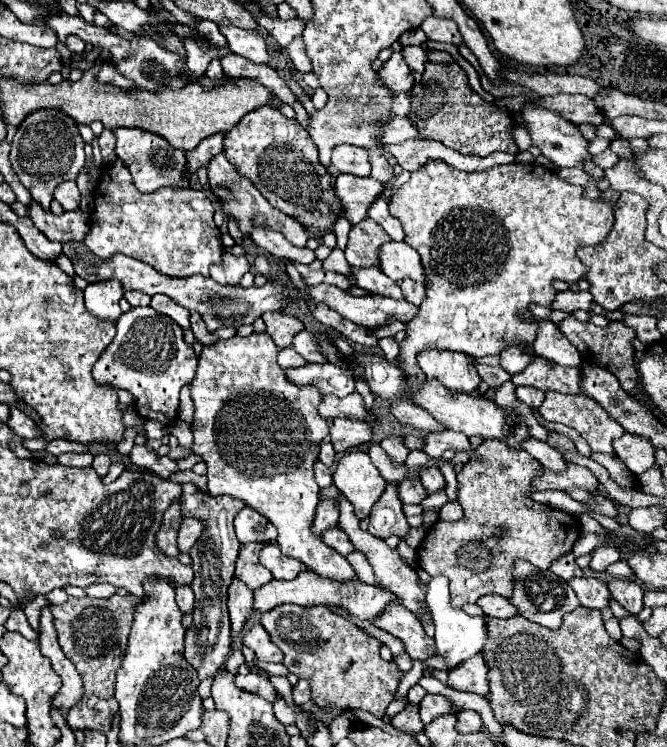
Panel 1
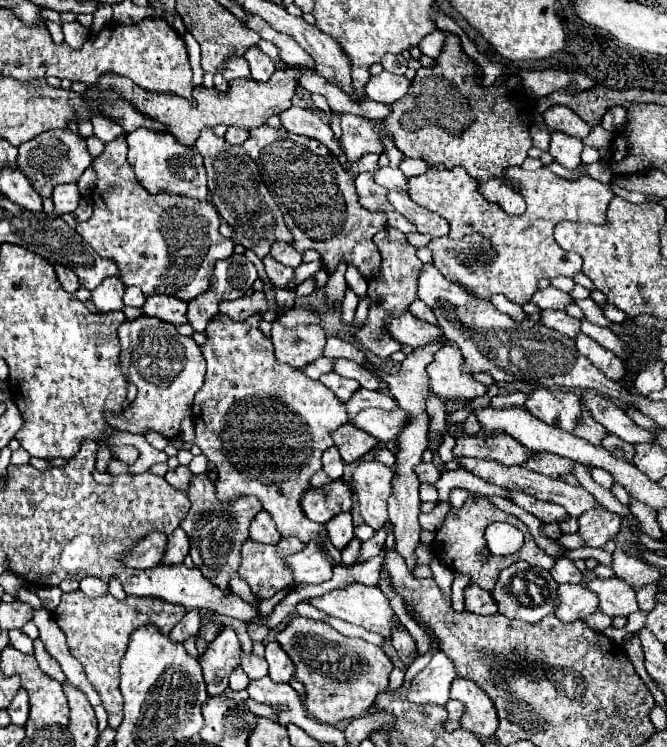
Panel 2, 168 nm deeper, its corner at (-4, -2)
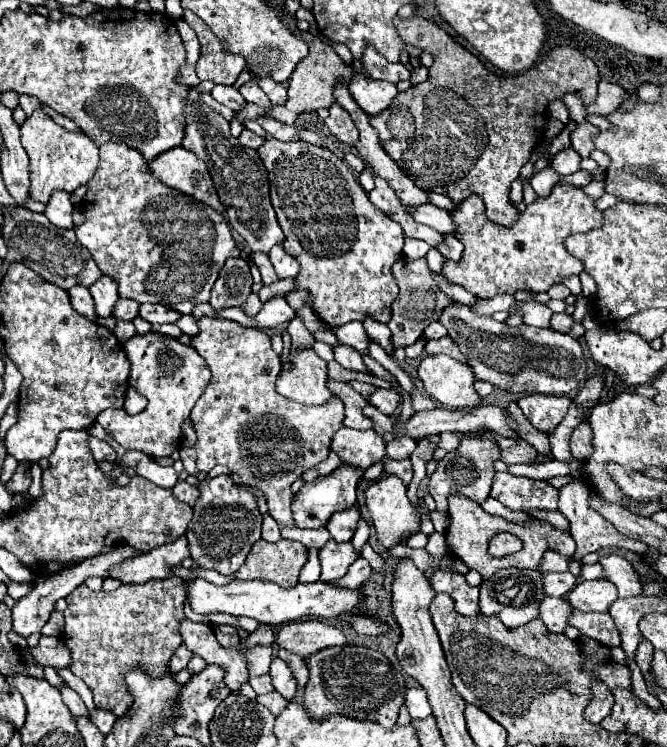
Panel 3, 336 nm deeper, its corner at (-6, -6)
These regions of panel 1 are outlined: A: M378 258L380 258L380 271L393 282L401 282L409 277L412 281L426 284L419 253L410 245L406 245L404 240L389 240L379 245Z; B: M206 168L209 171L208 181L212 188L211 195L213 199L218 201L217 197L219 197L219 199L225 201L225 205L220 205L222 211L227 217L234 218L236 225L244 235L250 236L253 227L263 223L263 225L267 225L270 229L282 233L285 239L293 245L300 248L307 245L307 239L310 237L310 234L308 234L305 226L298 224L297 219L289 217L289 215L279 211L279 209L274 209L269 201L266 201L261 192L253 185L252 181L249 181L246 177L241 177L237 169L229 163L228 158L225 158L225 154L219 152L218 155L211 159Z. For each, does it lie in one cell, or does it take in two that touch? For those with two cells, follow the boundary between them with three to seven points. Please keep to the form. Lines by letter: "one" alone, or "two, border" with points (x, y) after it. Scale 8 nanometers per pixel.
A: one
B: one

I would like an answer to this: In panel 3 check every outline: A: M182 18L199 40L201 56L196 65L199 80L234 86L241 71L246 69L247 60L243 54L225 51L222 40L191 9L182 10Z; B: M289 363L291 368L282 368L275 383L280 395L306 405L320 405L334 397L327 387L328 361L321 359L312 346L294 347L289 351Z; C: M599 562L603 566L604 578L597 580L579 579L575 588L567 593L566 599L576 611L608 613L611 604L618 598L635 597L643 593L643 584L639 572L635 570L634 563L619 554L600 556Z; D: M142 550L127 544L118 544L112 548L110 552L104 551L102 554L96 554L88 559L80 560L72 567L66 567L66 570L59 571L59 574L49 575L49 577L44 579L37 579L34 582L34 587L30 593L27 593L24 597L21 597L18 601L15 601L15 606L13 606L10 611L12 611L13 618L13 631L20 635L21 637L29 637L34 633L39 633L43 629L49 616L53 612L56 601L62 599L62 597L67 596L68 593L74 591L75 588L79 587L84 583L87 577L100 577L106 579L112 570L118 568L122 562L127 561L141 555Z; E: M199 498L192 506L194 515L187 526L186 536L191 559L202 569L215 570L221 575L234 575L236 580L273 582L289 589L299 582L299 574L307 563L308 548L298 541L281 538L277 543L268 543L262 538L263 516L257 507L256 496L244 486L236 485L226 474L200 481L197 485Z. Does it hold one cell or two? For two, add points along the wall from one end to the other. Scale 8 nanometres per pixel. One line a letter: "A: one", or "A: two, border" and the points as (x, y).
A: one
B: one
C: two, border (603, 578), (606, 578), (615, 587), (618, 597)
D: one
E: two, border (262, 538), (250, 548), (234, 574)

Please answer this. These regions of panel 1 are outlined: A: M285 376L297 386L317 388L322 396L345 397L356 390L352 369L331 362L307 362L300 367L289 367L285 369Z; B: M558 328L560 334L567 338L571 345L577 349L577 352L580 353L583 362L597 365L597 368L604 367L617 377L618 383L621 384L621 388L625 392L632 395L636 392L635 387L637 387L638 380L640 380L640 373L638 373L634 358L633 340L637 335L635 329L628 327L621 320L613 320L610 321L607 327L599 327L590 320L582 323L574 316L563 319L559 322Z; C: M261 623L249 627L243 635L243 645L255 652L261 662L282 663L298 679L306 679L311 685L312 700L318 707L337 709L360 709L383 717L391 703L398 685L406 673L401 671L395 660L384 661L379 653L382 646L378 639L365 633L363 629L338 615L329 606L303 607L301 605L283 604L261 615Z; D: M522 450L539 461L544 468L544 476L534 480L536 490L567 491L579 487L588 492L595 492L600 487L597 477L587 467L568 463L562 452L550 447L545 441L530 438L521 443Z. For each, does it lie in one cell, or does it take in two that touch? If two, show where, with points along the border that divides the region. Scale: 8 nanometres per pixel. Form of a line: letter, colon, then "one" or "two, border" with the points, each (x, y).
A: one
B: one
C: two, border (261, 623), (270, 640), (282, 652), (282, 662)
D: two, border (568, 463), (566, 469), (562, 472), (553, 472), (549, 468), (544, 469)

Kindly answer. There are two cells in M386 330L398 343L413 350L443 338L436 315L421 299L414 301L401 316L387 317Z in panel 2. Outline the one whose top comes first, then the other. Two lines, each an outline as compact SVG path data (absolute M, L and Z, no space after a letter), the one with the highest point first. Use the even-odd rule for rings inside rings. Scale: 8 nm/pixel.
M417 299L412 303L412 306L408 307L408 311L412 312L412 315L416 316L417 319L423 321L424 323L429 323L431 325L438 325L436 315L428 307L425 302L421 299Z
M409 311L402 312L401 316L387 317L386 330L398 343L409 345L413 350L443 338L438 325L424 323Z

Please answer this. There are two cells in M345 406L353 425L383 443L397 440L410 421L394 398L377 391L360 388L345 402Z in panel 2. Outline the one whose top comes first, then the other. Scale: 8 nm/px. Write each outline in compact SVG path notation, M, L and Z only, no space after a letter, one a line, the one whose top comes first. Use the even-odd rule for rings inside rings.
M360 388L358 391L355 391L353 396L345 402L350 422L356 418L356 415L358 415L360 411L370 408L392 411L396 405L394 398L391 398L384 393L369 391L364 388Z
M396 405L392 411L377 408L360 411L352 422L359 429L373 435L379 442L386 443L392 439L397 440L409 421L410 417L405 410Z

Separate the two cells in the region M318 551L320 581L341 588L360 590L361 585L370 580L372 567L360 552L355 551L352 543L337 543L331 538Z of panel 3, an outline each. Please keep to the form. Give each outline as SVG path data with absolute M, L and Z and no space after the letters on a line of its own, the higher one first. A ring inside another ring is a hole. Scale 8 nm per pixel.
M333 538L329 539L318 551L321 564L320 581L330 584L344 577L348 567L360 555L360 552L355 551L352 543L337 543Z
M360 554L359 557L355 559L355 562L348 567L348 571L344 577L333 582L333 584L341 588L360 590L361 585L364 585L370 580L373 572L371 568L369 561Z

